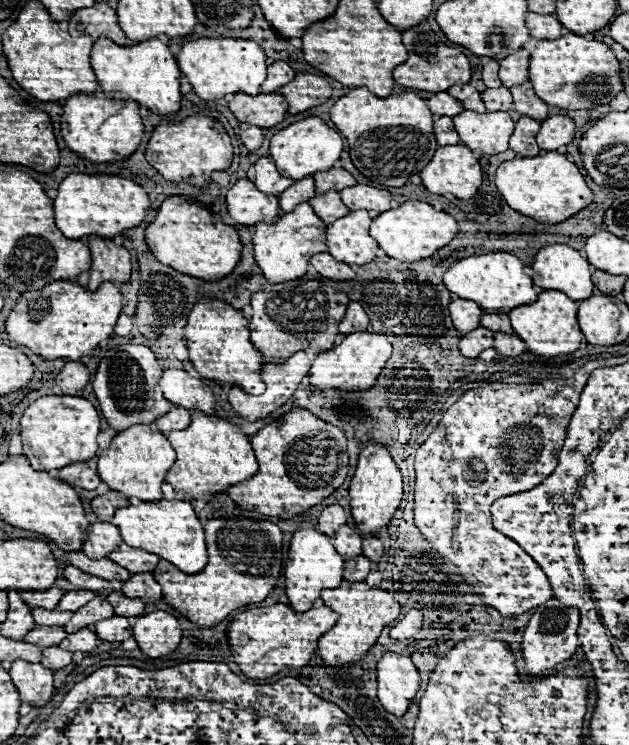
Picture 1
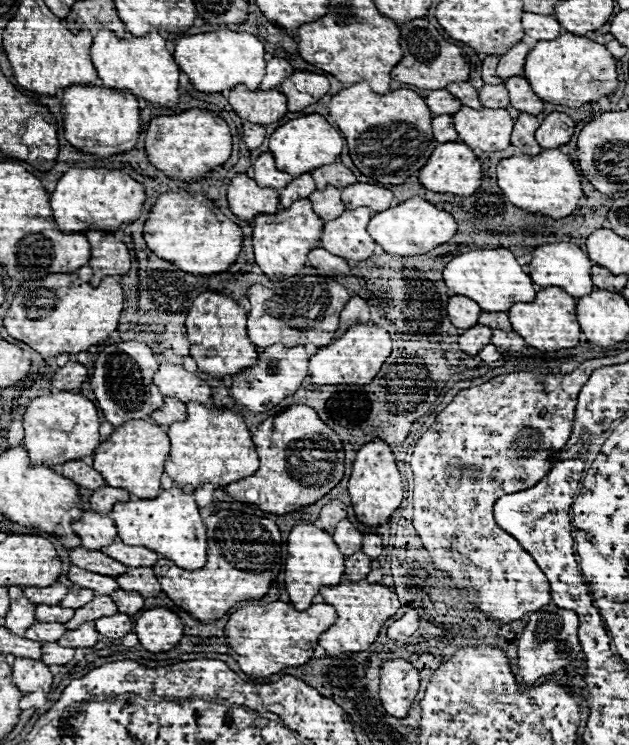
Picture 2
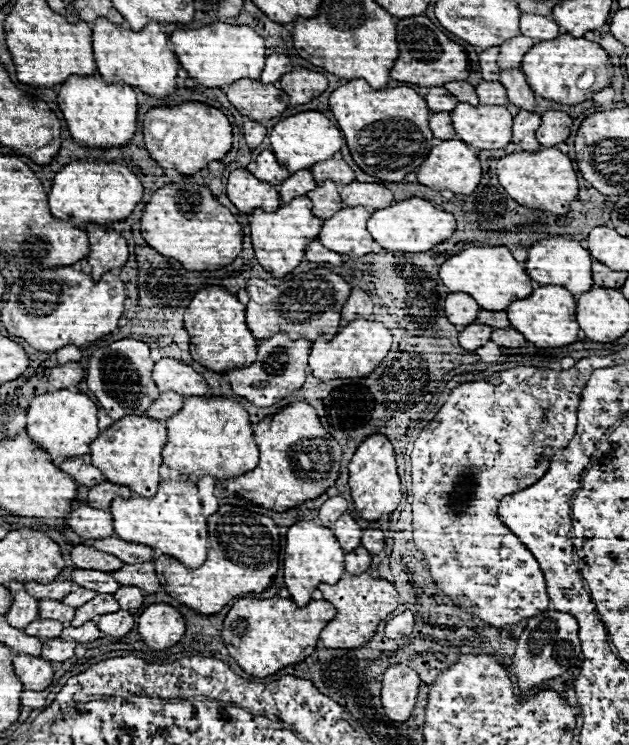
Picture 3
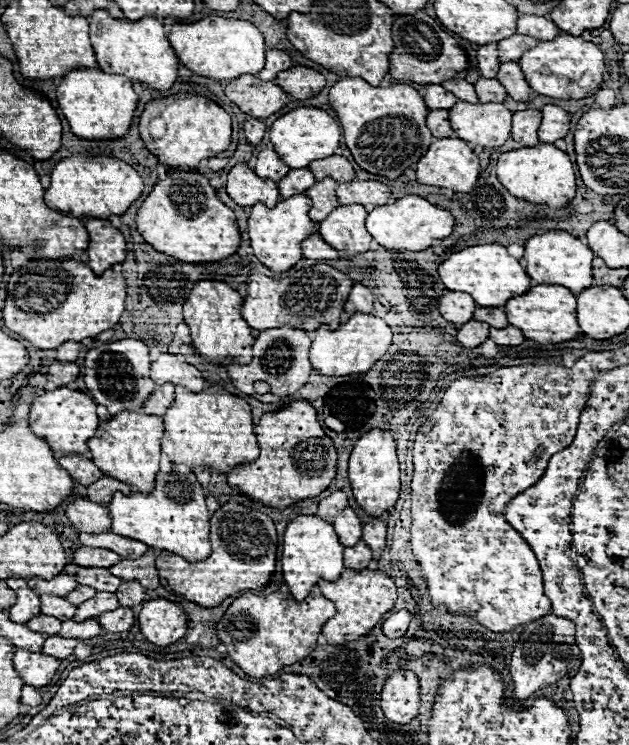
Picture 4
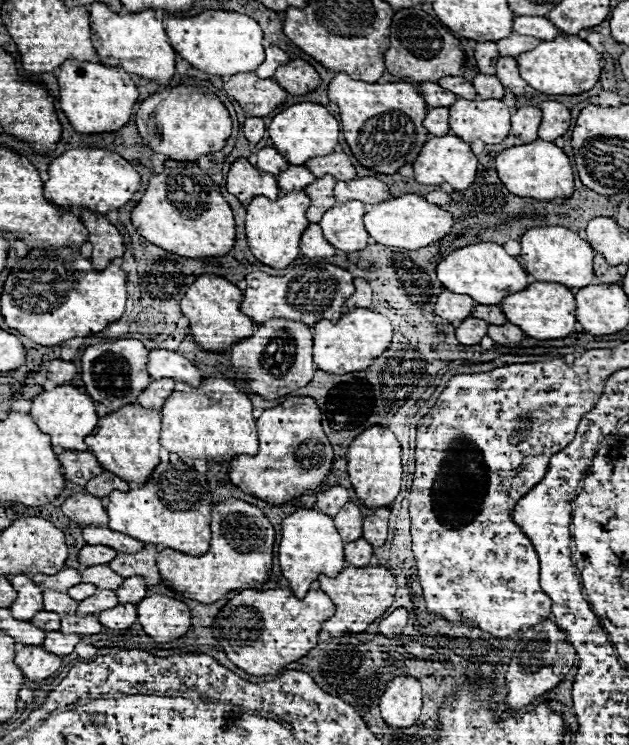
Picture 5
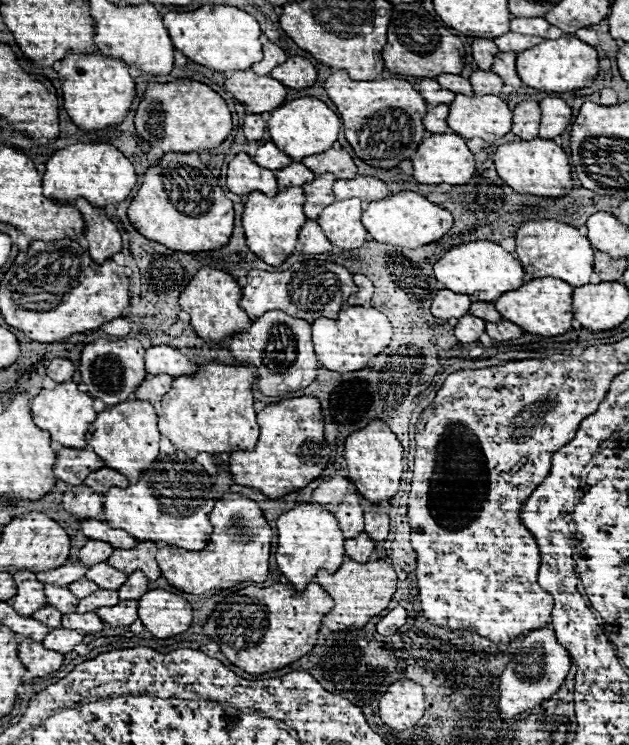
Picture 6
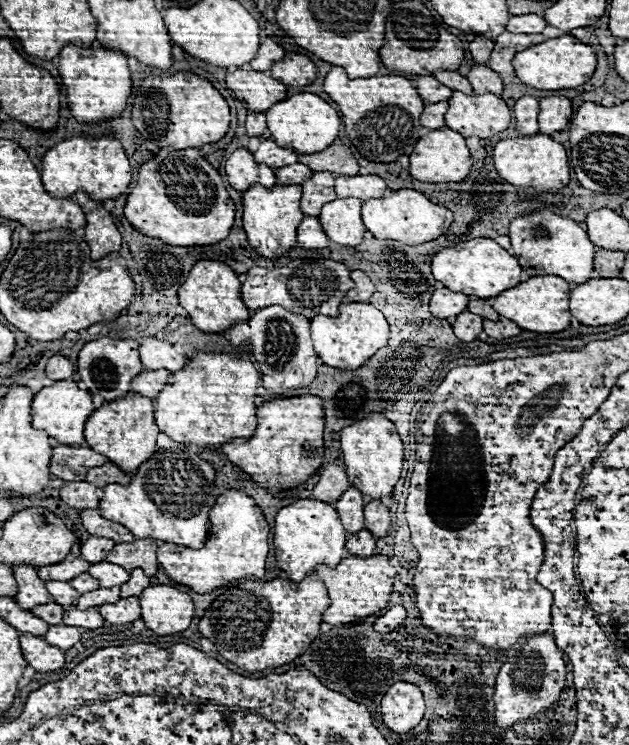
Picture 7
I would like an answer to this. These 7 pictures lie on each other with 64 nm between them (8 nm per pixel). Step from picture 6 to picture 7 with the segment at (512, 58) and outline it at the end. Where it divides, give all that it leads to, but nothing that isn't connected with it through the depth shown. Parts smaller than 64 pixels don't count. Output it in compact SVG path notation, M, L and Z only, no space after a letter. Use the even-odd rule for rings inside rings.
M496 44L494 50L492 50L492 56L490 56L490 60L488 60L488 66L490 66L494 72L498 72L500 76L504 76L504 74L514 74L514 68L512 68L514 52L516 52L514 48L504 48L504 46Z

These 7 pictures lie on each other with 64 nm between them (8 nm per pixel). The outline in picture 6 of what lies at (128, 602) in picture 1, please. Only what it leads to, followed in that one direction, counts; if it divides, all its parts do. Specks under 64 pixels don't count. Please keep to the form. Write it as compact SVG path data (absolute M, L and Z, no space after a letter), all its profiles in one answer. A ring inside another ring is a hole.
M134 572L134 576L128 576L128 582L118 590L120 600L140 600L142 592L148 590L148 578L144 574Z

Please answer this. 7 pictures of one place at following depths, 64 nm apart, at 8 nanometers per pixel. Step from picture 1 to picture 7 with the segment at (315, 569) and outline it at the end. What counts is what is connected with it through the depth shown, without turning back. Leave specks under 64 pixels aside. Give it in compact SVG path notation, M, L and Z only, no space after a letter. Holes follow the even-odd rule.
M304 498L290 506L284 506L276 514L276 526L274 526L276 562L282 570L286 570L288 578L294 582L300 582L304 576L310 574L308 570L314 570L318 564L338 566L338 560L342 560L346 554L344 542L346 542L346 530L338 518L338 512L328 502L316 498Z

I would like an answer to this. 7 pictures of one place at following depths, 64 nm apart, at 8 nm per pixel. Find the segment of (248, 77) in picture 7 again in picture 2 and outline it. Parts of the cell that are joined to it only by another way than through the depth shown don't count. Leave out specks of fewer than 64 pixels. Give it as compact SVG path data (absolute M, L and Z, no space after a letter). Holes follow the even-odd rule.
M238 84L228 92L228 102L242 120L264 126L280 120L288 112L286 96L276 88L248 90L244 84Z

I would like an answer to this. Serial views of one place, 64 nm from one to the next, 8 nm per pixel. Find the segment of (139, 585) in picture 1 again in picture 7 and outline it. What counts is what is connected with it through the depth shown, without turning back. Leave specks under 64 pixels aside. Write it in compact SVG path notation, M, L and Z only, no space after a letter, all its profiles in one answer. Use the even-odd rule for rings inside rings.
M136 538L130 544L116 544L106 560L122 566L126 570L142 568L146 572L146 576L154 576L158 570L156 540L154 538Z

